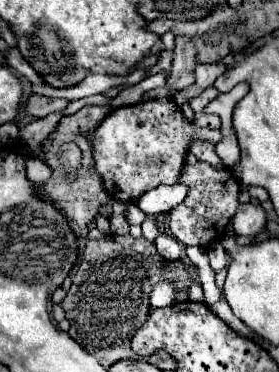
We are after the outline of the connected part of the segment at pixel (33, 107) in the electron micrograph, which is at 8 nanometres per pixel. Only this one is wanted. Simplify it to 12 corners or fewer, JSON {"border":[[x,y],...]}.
{"border":[[31,94],[23,106],[31,116],[43,118],[63,110],[63,98]]}

